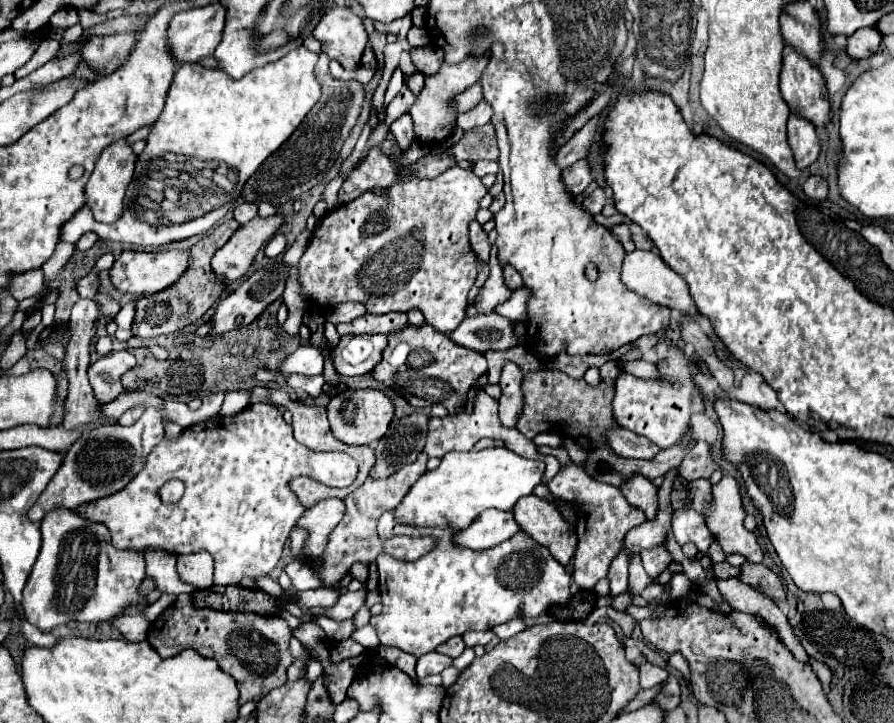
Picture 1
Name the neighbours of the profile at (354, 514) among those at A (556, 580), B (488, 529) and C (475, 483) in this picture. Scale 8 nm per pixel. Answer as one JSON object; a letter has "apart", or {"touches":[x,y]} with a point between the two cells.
{"A":{"touches":[401,535]},"B":"apart","C":{"touches":[409,488]}}

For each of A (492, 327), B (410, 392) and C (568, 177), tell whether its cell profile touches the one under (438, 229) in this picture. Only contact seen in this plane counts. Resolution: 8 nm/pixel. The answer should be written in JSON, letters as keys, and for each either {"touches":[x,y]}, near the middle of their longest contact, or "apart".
{"A":{"touches":[457,326]},"B":{"touches":[436,329]},"C":"apart"}

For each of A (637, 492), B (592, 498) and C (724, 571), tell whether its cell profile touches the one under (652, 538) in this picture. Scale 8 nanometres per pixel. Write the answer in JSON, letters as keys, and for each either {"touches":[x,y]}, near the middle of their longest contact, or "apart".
{"A":{"touches":[657,508]},"B":{"touches":[628,531]},"C":"apart"}

